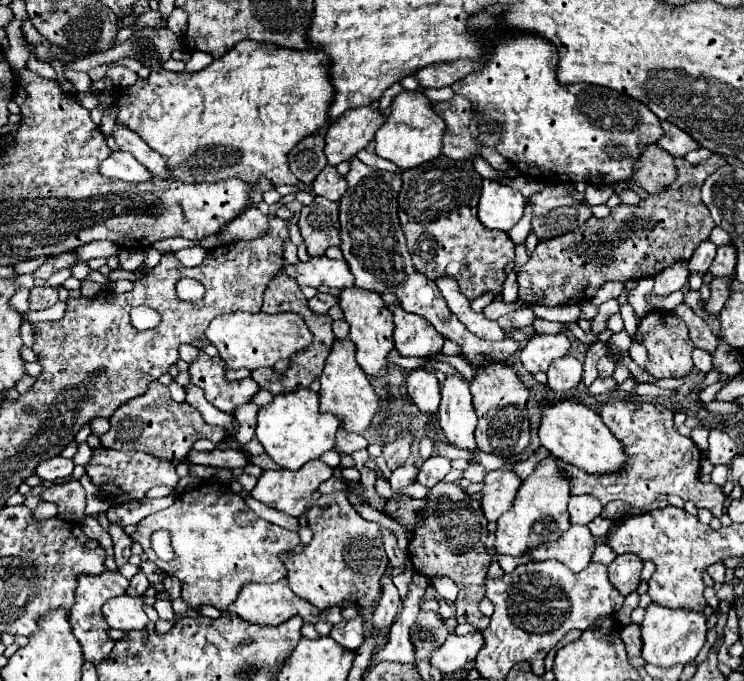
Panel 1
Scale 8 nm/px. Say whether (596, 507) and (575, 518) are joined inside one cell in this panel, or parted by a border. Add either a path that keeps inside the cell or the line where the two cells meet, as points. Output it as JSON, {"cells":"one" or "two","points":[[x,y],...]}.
{"cells":"one","points":[[584,508]]}

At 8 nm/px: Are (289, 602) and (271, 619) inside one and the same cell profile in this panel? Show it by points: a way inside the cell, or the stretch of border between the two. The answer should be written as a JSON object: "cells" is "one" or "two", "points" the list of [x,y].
{"cells":"one","points":[[271,617]]}

